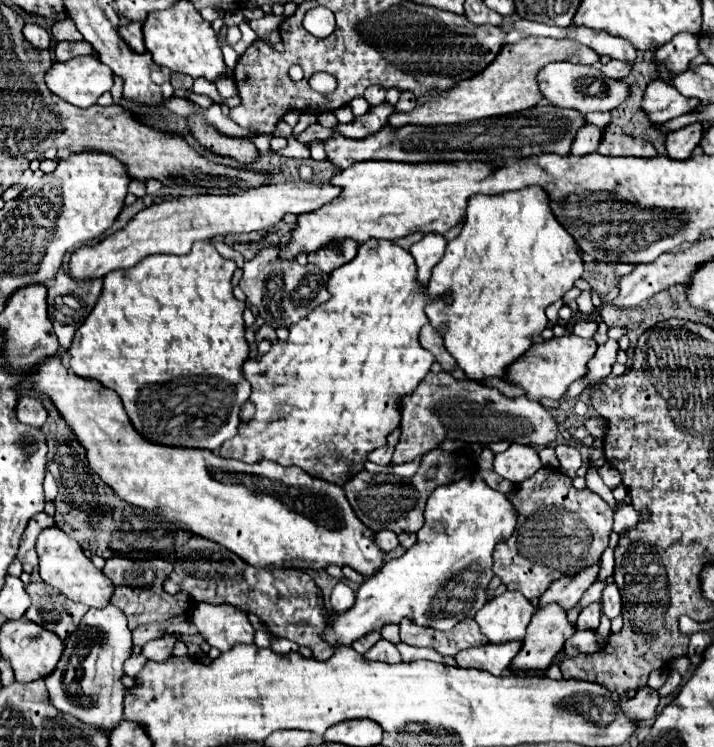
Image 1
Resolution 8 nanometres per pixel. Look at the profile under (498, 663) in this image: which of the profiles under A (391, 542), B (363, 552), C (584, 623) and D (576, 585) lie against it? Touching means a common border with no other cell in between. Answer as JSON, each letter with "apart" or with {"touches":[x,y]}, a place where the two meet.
{"A":"apart","B":"apart","C":"apart","D":"apart"}

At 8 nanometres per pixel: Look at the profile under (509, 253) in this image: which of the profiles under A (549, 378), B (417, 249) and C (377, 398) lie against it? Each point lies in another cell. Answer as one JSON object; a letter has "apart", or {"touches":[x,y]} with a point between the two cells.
{"A":{"touches":[515,361]},"B":{"touches":[436,264]},"C":{"touches":[426,304]}}

